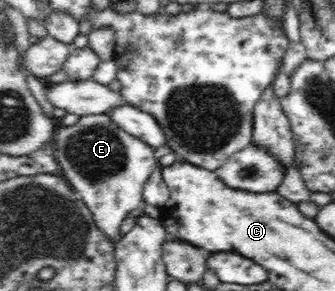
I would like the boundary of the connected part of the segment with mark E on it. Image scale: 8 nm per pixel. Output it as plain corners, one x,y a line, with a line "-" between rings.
108,113
81,115
71,126
57,128
55,132
55,157
63,177
79,193
81,201
93,215
95,226
109,242
121,239
121,223
131,211
143,202
143,187
152,178
156,157
167,152
166,148
154,148
137,137
119,129

